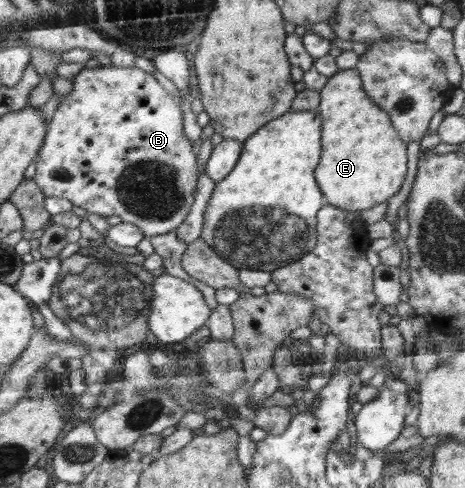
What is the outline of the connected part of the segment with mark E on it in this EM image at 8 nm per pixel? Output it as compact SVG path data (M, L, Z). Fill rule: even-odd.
M357 68L328 77L319 94L323 158L314 176L327 192L327 203L362 211L389 201L407 172L405 141L399 139L389 114L367 96Z

